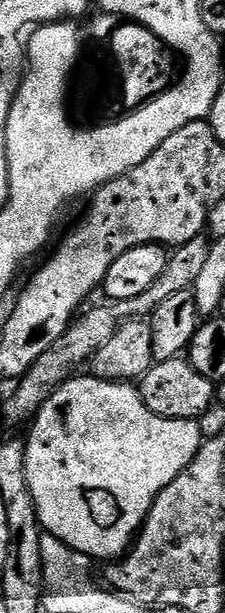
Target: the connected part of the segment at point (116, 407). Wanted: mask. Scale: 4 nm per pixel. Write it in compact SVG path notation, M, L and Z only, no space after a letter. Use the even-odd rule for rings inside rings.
M92 374L74 375L64 380L59 388L50 394L43 402L36 416L31 421L28 429L27 443L25 446L25 461L27 462L27 486L31 490L31 498L37 507L37 519L41 521L42 529L48 535L59 538L67 546L71 546L76 552L88 556L94 561L105 560L112 562L125 555L145 523L147 514L155 502L155 498L168 484L175 482L175 478L195 458L195 454L202 446L201 424L195 420L176 420L175 418L159 418L159 414L151 414L143 402L140 391L132 383L119 380L101 380Z

